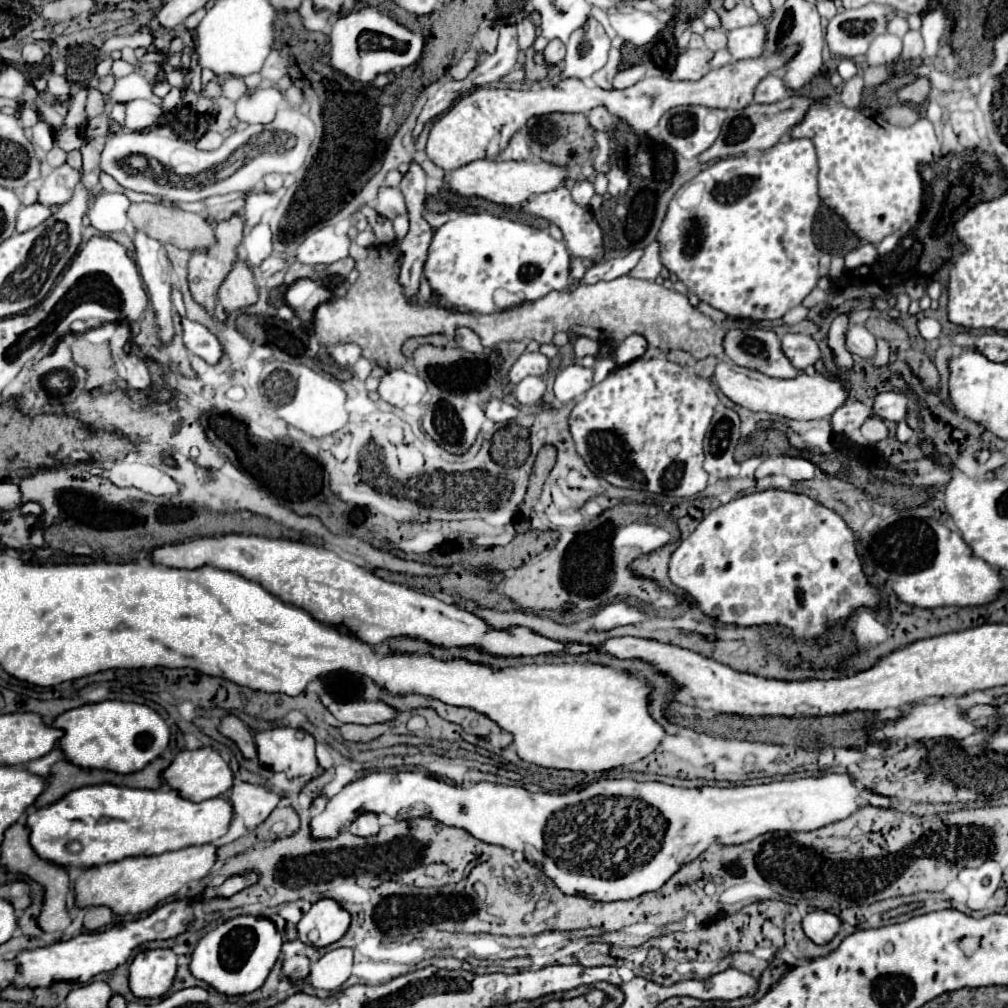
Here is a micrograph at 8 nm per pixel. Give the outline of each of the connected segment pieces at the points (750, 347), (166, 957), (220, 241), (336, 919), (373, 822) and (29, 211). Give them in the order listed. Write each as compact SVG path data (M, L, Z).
M731 328L723 338L723 350L737 366L759 370L777 378L797 376L797 370L783 354L779 336L773 330Z
M173 950L139 952L129 966L129 988L137 998L161 998L173 984L177 956Z
M237 214L231 216L229 220L217 224L217 230L215 230L215 234L217 234L217 244L211 246L211 248L207 248L207 250L195 252L195 254L191 256L191 260L189 260L189 276L187 276L187 280L189 280L189 290L191 290L191 294L193 294L193 300L195 300L197 304L201 304L209 314L215 312L217 290L219 290L223 278L229 274L229 270L231 270L231 266L233 266L233 262L235 262L235 258L237 258L237 248L239 248L239 244L241 244L243 228L245 228L245 226L243 226L243 220L241 220L241 216L237 216Z
M323 898L323 900L315 902L313 908L297 924L299 940L307 944L309 942L307 934L311 930L317 930L321 936L315 942L315 946L319 946L319 948L329 946L347 932L349 924L351 924L351 914L345 908L341 908L335 900Z
M361 814L359 818L355 818L355 822L349 826L349 830L353 832L353 834L357 834L357 836L363 836L363 838L367 838L367 836L375 836L377 832L379 832L379 820L377 820L377 816L375 814Z
M31 204L25 206L19 216L17 216L17 232L27 232L33 230L35 226L39 226L41 222L45 222L51 216L49 206L41 206L41 204Z

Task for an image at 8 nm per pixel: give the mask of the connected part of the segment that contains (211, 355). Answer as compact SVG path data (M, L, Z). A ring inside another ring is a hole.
M191 320L183 322L183 342L189 352L201 356L209 364L215 364L223 354L219 340L205 326Z

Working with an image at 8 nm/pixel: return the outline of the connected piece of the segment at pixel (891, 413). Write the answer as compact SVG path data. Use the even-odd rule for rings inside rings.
M881 392L873 398L871 402L873 410L875 410L875 416L883 418L883 420L893 420L893 422L899 422L905 418L907 414L907 406L909 406L909 400L905 394L901 392Z

